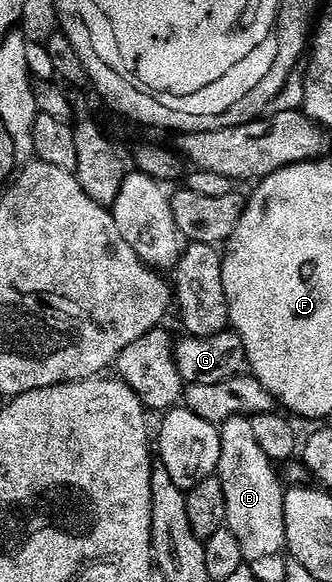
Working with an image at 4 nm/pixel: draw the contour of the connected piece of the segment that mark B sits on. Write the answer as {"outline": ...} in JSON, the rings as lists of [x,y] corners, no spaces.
{"outline":[[[240,415],[231,417],[226,423],[220,424],[221,456],[217,466],[216,478],[223,485],[223,497],[227,497],[227,517],[225,527],[235,533],[235,541],[243,549],[243,557],[250,564],[258,565],[264,559],[273,559],[280,551],[286,550],[285,545],[285,492],[278,468],[273,460],[259,449],[259,440],[255,437],[252,418]]]}

